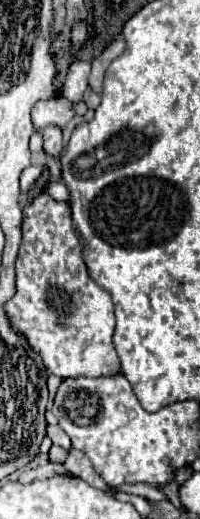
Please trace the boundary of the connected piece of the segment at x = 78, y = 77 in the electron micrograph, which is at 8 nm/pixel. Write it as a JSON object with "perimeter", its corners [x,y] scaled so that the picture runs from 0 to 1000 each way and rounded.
{"perimeter":[[[360,119],[350,135],[320,154],[310,185],[340,189],[360,200],[410,193],[410,181],[440,170],[440,146],[450,146],[450,123],[440,119]]]}

